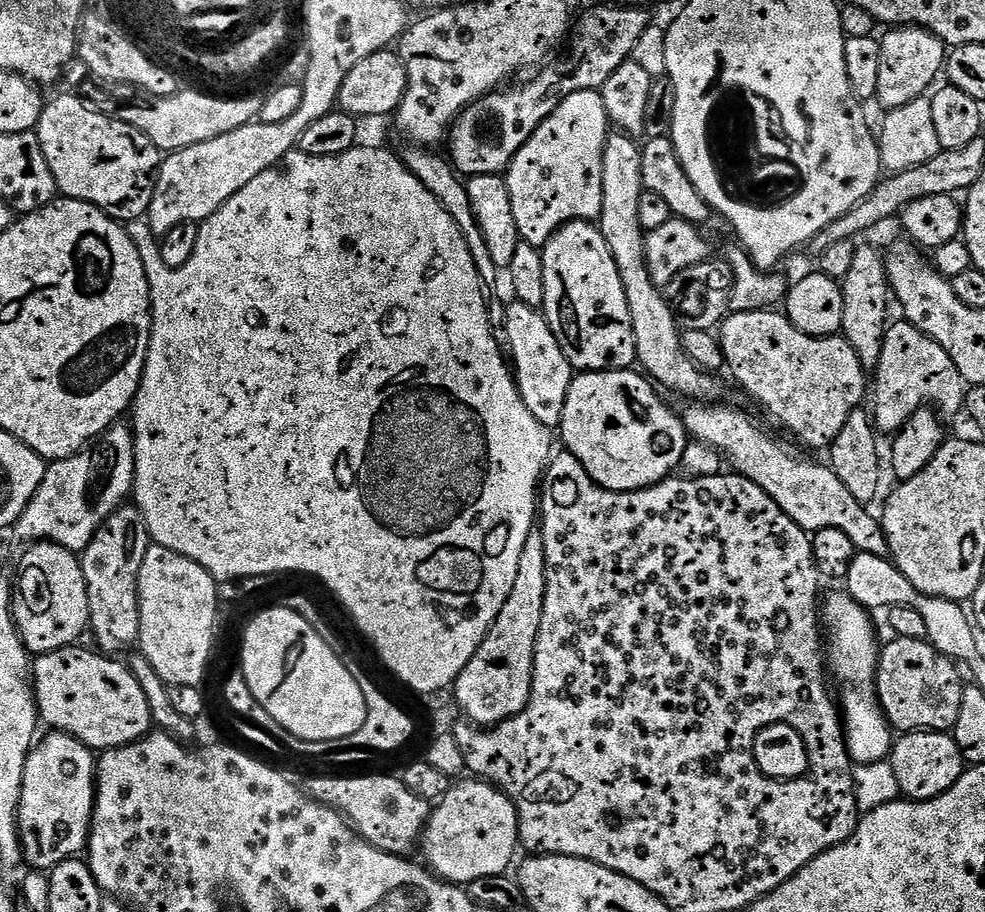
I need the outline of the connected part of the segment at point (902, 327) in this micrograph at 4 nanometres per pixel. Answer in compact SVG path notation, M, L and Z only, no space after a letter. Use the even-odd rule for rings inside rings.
M892 322L887 325L880 365L874 370L876 376L874 424L881 433L898 433L910 417L925 406L935 406L941 413L960 412L965 407L966 382L954 366L950 354L946 354L946 350L942 350L938 342L917 330L913 324L899 323Z

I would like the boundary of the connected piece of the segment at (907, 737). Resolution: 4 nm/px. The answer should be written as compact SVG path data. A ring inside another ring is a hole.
M905 732L892 745L892 751L890 753L890 771L894 774L894 778L896 779L897 789L899 789L907 799L919 802L922 800L933 800L935 796L940 796L943 792L949 792L949 790L958 782L958 778L964 775L966 765L962 758L962 754L956 745L955 735L949 734L948 732Z

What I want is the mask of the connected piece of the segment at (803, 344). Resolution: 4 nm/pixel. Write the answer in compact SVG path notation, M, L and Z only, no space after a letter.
M767 310L761 312L748 313L731 313L719 325L718 339L720 341L720 349L724 352L724 362L727 371L732 371L732 376L761 404L762 407L768 408L768 412L780 424L785 424L798 439L804 444L809 444L812 448L827 449L831 445L832 440L838 434L838 430L842 428L846 422L849 412L855 412L861 407L860 399L864 396L864 376L865 369L860 367L860 360L854 354L852 347L848 345L848 341L843 335L837 334L834 336L811 336L810 334L802 334L802 330L798 330L788 321L787 315L780 310Z

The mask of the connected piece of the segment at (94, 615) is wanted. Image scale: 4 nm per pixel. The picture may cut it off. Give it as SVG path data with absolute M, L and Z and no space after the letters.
M121 506L116 509L114 514L110 514L104 520L104 524L97 529L94 534L94 538L87 546L84 547L82 555L79 557L80 569L82 574L86 578L86 594L88 595L88 623L90 625L90 636L96 639L95 647L99 649L101 653L104 654L120 654L123 648L128 648L137 643L140 639L140 599L138 598L138 574L140 572L140 567L142 566L142 558L146 558L146 550L148 549L150 543L150 537L148 534L148 527L144 521L144 515L140 513L140 509L135 506Z

